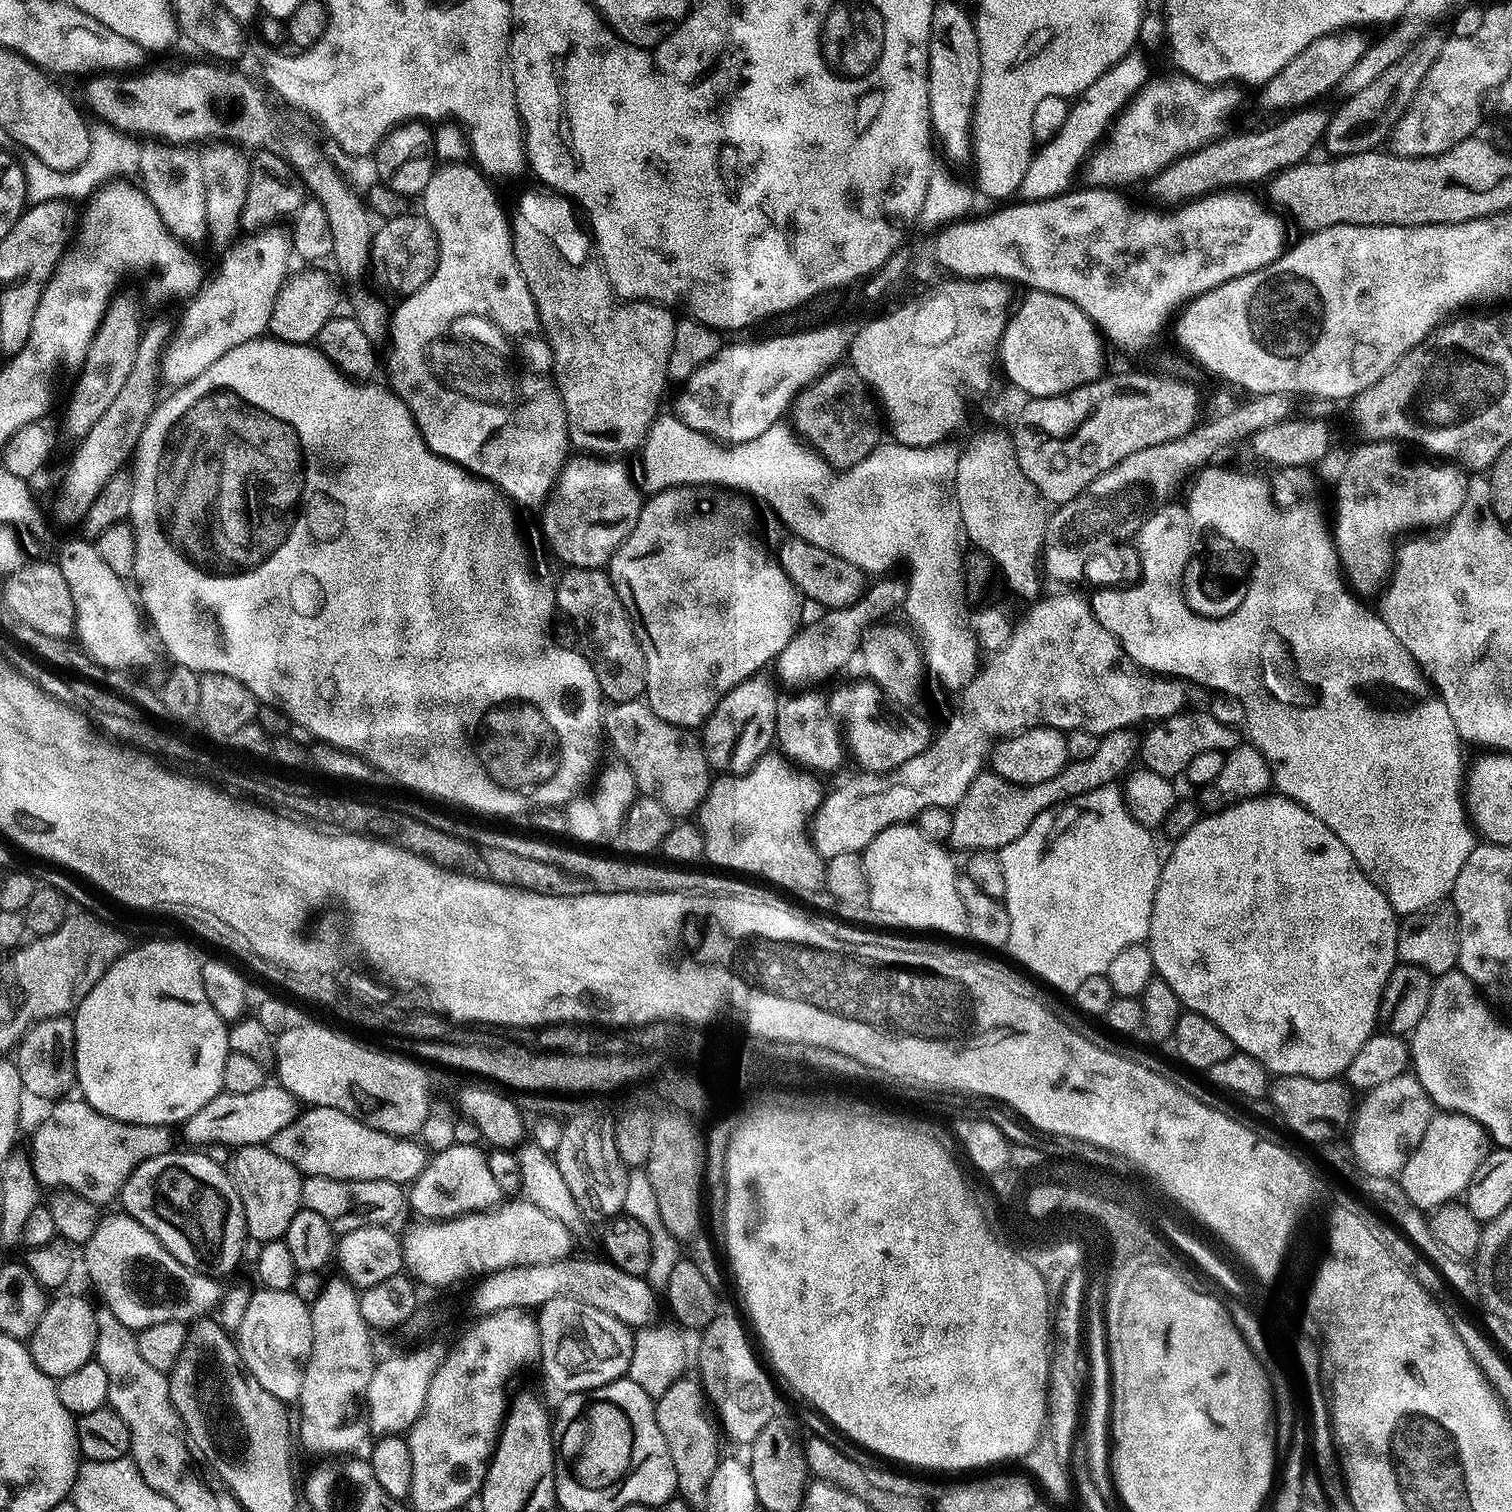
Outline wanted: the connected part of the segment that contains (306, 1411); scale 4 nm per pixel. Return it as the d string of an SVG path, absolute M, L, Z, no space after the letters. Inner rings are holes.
M343 1278L335 1279L323 1281L318 1298L310 1306L313 1346L298 1401L299 1443L301 1440L320 1456L332 1456L328 1458L355 1453L352 1451L363 1442L364 1435L369 1435L366 1397L374 1367L373 1333L362 1318L362 1310L358 1310L357 1289Z

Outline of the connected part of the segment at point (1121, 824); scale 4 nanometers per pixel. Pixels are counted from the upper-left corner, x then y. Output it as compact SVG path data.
M1116 782L1106 784L1100 789L1090 790L1089 793L1076 796L1055 808L1042 810L1020 838L1014 838L1014 842L1010 842L998 852L1002 862L1002 878L1006 880L1002 903L1008 909L1010 918L1010 938L1006 945L1006 952L1009 952L1022 967L1029 968L1038 979L1045 980L1050 987L1057 988L1060 992L1068 992L1068 994L1075 994L1078 986L1082 986L1082 982L1086 982L1088 976L1105 975L1110 962L1114 962L1114 957L1120 951L1126 950L1126 946L1143 944L1147 941L1150 914L1154 906L1154 894L1158 886L1162 863L1161 853L1156 853L1156 844L1152 841L1152 836L1153 833L1141 826L1128 812L1128 807L1124 804L1121 785Z

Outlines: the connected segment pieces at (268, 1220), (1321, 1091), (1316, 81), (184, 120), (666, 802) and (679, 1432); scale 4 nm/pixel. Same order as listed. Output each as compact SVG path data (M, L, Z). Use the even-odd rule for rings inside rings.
M264 1144L242 1145L231 1154L233 1156L226 1160L226 1171L234 1190L238 1190L238 1198L242 1198L247 1235L260 1244L284 1239L286 1226L290 1226L294 1214L302 1207L302 1173Z
M1276 1076L1270 1084L1270 1101L1280 1111L1284 1124L1304 1140L1323 1146L1349 1131L1354 1119L1353 1093L1339 1079L1315 1080L1305 1076Z
M1341 30L1331 32L1306 46L1302 54L1294 54L1274 78L1270 78L1259 89L1260 104L1270 111L1276 112L1279 108L1284 110L1299 110L1305 106L1317 103L1319 96L1324 96L1328 91L1335 89L1350 74L1350 70L1358 63L1358 58L1366 54L1370 43L1369 37L1364 37L1360 30Z
M212 62L204 63L208 64L192 64L189 68L182 68L178 72L141 71L139 74L125 75L123 78L116 74L97 75L87 81L89 82L88 102L100 115L98 117L101 121L140 138L159 138L173 145L185 146L195 145L195 140L228 141L243 146L245 149L256 148L255 150L271 145L268 143L276 136L276 124L272 121L272 112L268 109L268 102L260 90L261 85L247 80L240 72L231 72L228 69L231 67L217 66ZM228 100L236 100L236 105L232 108L232 117L229 120Z
M643 699L613 703L612 709L602 716L602 728L606 740L612 743L615 755L634 774L640 796L649 796L658 802L669 816L688 818L703 804L710 783L708 759L699 739L691 731L679 728L654 714ZM709 775L709 776L708 776Z
M688 1378L676 1379L661 1396L655 1397L654 1400L658 1430L662 1430L662 1438L666 1438L666 1446L674 1462L679 1499L688 1503L692 1510L703 1509L710 1478L714 1475L716 1463L722 1459L720 1444L716 1441L716 1434L704 1414L705 1402L703 1389L695 1379L688 1380Z

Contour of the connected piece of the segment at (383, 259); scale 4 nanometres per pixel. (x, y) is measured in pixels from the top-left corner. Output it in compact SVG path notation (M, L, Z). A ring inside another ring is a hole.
M405 214L398 217L385 219L372 234L372 258L370 261L371 275L376 275L376 280L384 288L389 288L392 292L407 294L418 290L428 279L430 274L434 274L436 265L436 235L430 226L430 222L424 219L423 215Z

